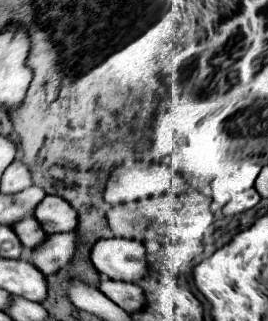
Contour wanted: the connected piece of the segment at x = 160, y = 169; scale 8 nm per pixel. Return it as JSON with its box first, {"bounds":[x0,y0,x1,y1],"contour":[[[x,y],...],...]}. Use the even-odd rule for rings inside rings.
{"bounds":[104,163,172,205],"contour":[[[124,163],[116,167],[106,183],[104,199],[110,205],[120,205],[126,201],[148,199],[154,195],[168,193],[172,185],[172,169],[162,163]],[[168,181],[168,183],[166,183]]]}

